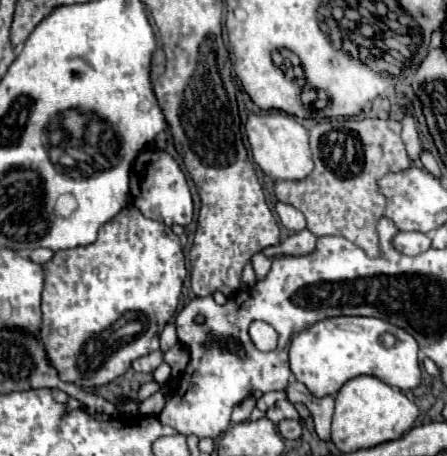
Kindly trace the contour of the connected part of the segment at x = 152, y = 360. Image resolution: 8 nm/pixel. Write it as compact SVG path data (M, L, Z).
M153 351L153 353L149 353L149 355L145 355L145 357L137 359L137 361L133 361L131 367L135 371L141 371L141 373L153 373L161 363L163 363L163 353L161 351Z

